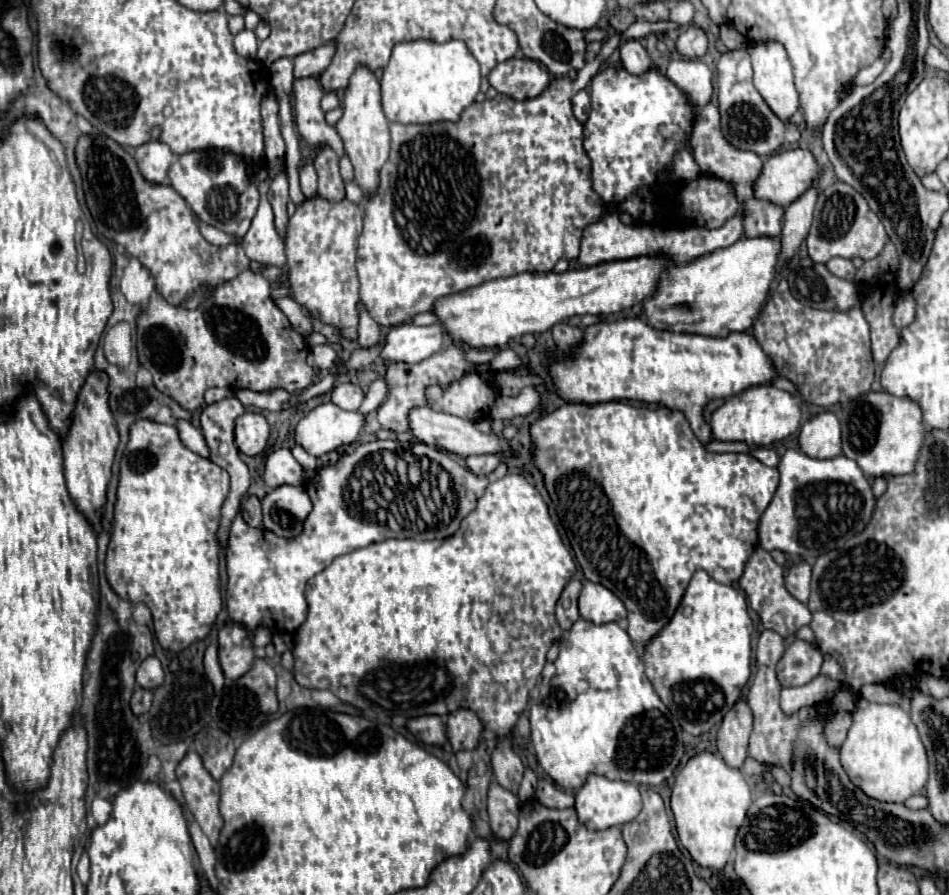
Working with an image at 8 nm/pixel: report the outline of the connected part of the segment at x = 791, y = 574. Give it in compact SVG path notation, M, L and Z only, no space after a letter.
M799 562L789 568L785 576L785 586L799 602L807 602L809 598L809 582L811 582L811 566L807 562Z

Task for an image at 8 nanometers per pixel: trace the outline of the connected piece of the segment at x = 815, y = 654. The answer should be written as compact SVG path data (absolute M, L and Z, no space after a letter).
M795 638L777 664L777 678L783 688L807 684L821 672L823 656L811 642Z

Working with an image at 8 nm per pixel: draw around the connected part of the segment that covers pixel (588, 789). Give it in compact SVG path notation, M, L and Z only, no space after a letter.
M591 774L587 776L585 784L575 792L575 810L577 810L579 822L587 830L605 830L611 826L623 826L639 814L641 794L635 784L615 782L615 780L607 780L605 776Z

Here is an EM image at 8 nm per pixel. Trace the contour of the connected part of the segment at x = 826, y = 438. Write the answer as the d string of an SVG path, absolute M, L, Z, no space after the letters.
M821 412L801 426L801 450L811 458L835 458L841 454L841 426L833 412Z

